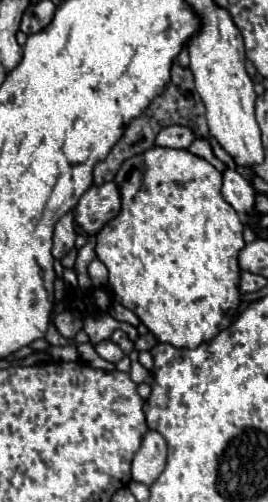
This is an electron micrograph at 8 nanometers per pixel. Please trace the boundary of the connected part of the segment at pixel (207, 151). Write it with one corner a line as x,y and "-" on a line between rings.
197,138
191,146
189,146
189,150
193,152
193,154
197,154
197,156
201,156
201,158
205,158
207,162
211,162
219,172
225,168
225,164
213,154
213,146
209,144
209,140
207,138

